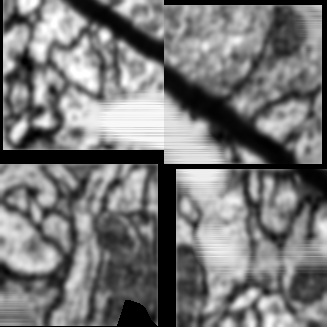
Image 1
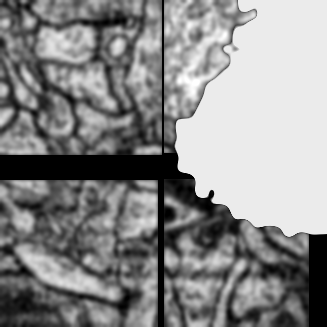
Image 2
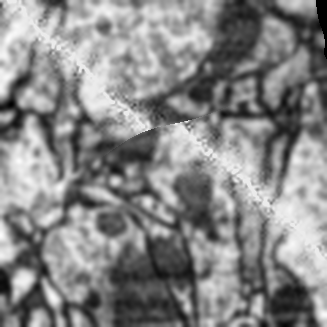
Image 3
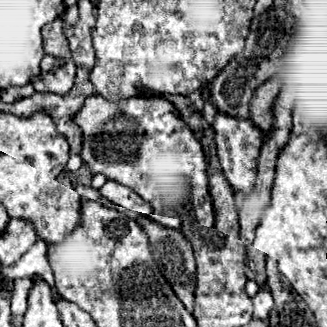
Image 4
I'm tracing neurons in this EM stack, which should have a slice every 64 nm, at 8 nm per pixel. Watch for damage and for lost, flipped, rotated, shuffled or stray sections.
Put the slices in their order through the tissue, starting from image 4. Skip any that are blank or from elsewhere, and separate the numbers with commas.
4, 3, 1, 2

